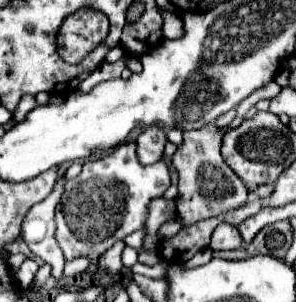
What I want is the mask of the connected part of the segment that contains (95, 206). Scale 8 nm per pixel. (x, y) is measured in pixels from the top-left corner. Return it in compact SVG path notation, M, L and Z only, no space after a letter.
M135 143L117 145L109 155L83 163L83 171L65 185L57 205L55 239L65 253L65 259L87 257L99 259L115 241L143 229L149 213L149 203L165 193L171 185L167 163L161 159L149 167L141 165L135 155Z

